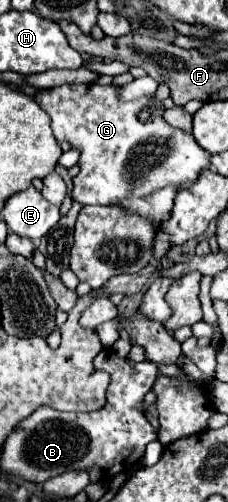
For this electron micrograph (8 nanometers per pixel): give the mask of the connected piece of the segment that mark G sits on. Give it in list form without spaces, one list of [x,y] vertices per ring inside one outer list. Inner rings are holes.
[[[89,82],[89,84],[63,84],[63,86],[39,90],[33,98],[51,116],[51,128],[57,142],[65,140],[71,144],[71,148],[81,152],[81,158],[77,162],[81,170],[73,178],[71,196],[83,206],[87,204],[121,206],[129,214],[151,220],[155,232],[159,232],[161,224],[171,216],[175,194],[183,188],[189,188],[203,170],[211,168],[209,162],[211,154],[199,148],[199,144],[195,144],[195,138],[191,134],[165,122],[163,104],[153,106],[155,94],[125,102],[119,98],[119,86],[115,84],[101,86],[99,82]],[[143,108],[151,108],[151,116],[147,122],[141,122],[137,118]]]

